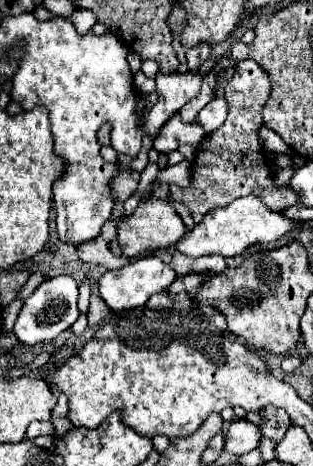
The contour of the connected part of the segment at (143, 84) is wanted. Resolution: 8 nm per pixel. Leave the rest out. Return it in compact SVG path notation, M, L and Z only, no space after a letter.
M142 70L137 71L134 76L134 86L140 90L141 93L147 94L155 90L156 84L155 84L155 78L148 78L144 73L142 73Z

